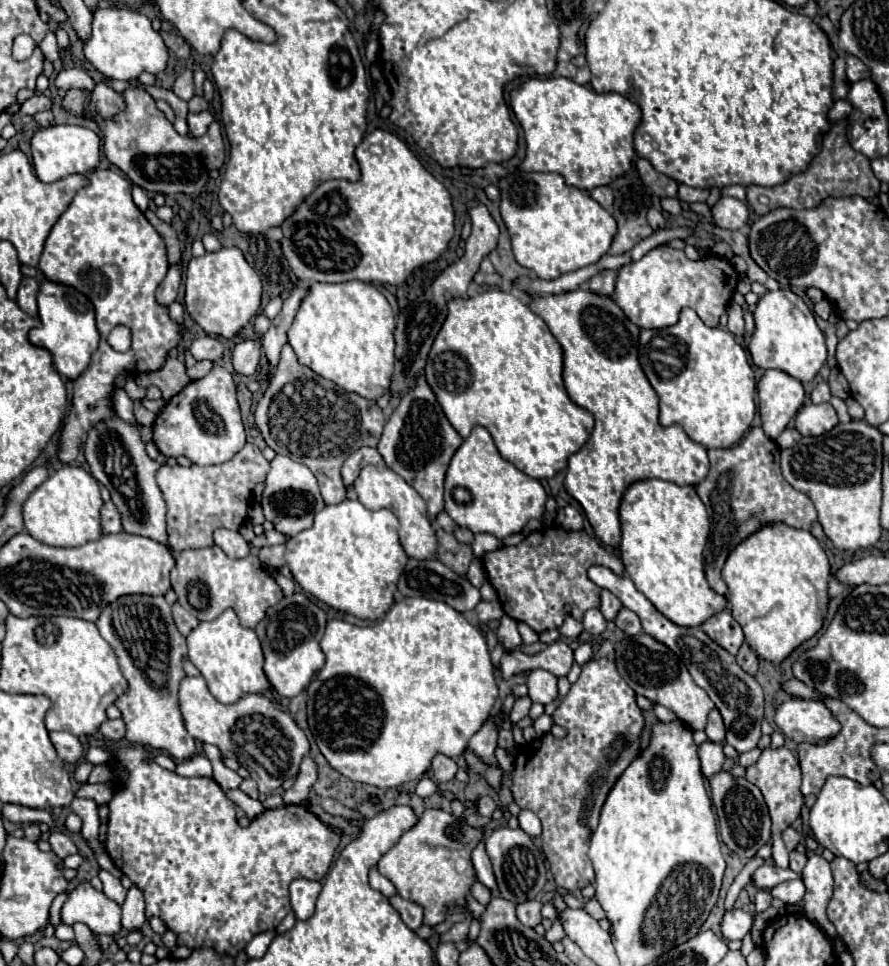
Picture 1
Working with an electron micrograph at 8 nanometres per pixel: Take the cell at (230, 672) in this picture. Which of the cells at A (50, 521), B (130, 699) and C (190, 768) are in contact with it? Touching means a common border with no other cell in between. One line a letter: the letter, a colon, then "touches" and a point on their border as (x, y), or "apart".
A: apart
B: touches (186, 645)
C: apart

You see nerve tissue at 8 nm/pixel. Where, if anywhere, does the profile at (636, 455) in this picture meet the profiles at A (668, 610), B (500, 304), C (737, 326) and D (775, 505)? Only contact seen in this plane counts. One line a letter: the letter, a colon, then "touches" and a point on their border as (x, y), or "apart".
A: touches (627, 488)
B: touches (563, 380)
C: apart
D: touches (708, 468)

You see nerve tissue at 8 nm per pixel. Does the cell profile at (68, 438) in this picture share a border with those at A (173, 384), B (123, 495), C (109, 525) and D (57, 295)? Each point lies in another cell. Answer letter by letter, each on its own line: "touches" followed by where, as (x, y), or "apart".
A: touches (152, 370)
B: touches (93, 426)
C: apart
D: touches (94, 319)

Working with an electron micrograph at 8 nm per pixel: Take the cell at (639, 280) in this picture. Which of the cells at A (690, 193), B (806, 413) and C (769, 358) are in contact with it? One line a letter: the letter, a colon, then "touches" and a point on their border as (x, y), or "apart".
A: apart
B: apart
C: apart

